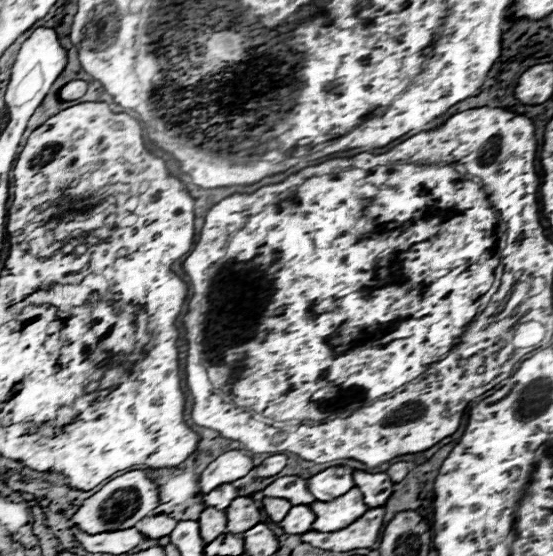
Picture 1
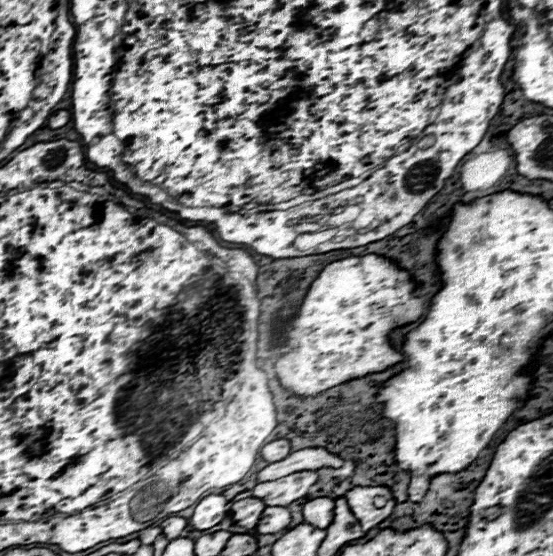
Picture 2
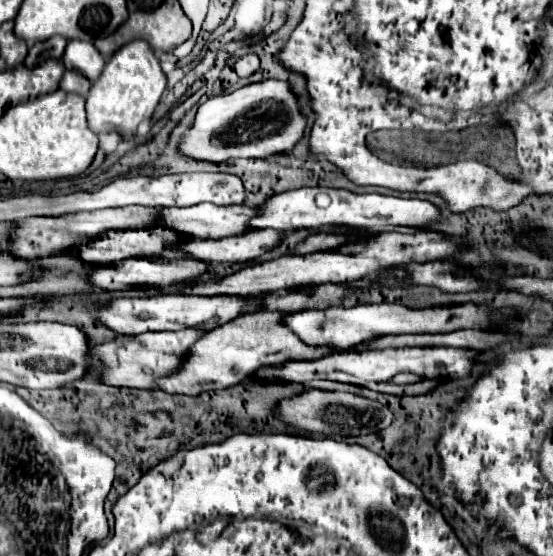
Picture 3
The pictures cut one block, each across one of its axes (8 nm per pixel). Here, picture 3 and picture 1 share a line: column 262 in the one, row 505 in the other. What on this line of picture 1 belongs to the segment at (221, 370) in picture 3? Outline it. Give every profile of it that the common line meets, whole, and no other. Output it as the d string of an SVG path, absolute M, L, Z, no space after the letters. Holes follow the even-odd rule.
M358 488L346 492L346 496L338 496L338 500L330 500L330 504L322 504L316 500L314 504L310 504L310 508L316 514L312 526L312 530L316 532L342 530L368 510L368 506L362 500L362 492L358 492Z

